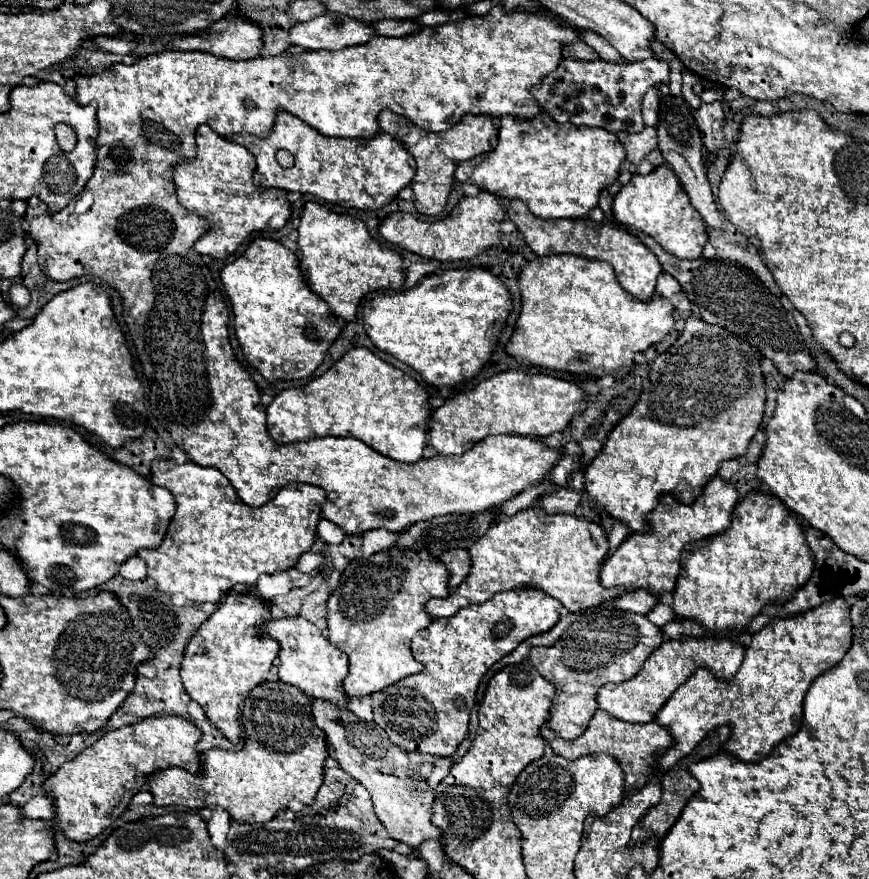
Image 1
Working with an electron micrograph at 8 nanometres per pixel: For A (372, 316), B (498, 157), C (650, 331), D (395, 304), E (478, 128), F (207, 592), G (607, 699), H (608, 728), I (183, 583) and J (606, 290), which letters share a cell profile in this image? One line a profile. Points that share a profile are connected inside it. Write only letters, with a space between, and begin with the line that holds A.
A D
B
C J
E
F I
G
H

